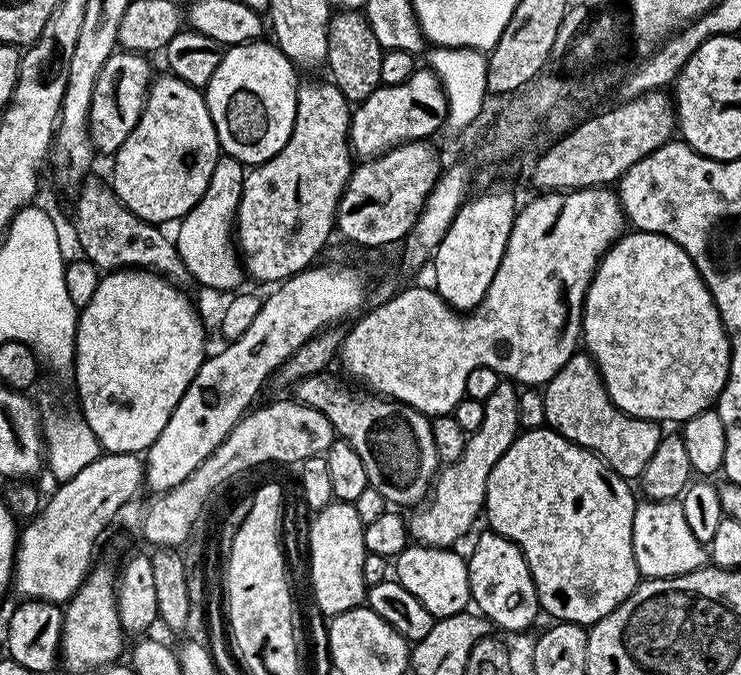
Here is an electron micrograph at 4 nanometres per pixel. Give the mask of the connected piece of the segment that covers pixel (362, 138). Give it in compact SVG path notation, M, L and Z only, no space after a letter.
M418 68L402 83L379 86L353 109L349 144L357 157L373 159L409 140L429 139L445 127L447 116L447 97L438 77L431 69Z

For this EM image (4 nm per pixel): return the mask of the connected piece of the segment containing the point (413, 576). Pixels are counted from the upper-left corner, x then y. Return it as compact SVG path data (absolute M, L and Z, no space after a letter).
M409 546L395 557L394 576L400 581L426 610L430 610L433 618L453 616L469 607L468 594L468 561L456 550L447 548L430 548L427 546Z

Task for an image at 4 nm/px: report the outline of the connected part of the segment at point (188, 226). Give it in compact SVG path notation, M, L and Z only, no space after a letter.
M220 155L214 166L214 174L210 174L210 186L206 186L206 194L198 198L196 205L179 221L177 228L180 229L174 232L176 249L182 262L186 262L189 277L193 281L197 280L202 287L213 288L216 292L231 293L246 280L246 269L234 235L245 175L245 165L233 156Z

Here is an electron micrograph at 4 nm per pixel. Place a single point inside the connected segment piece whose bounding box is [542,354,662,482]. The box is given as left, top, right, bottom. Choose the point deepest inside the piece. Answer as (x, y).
(578, 406)

